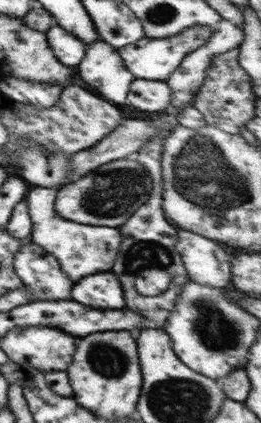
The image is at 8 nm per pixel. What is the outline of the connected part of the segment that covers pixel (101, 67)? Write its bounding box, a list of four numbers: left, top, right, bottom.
[75,39,135,103]

